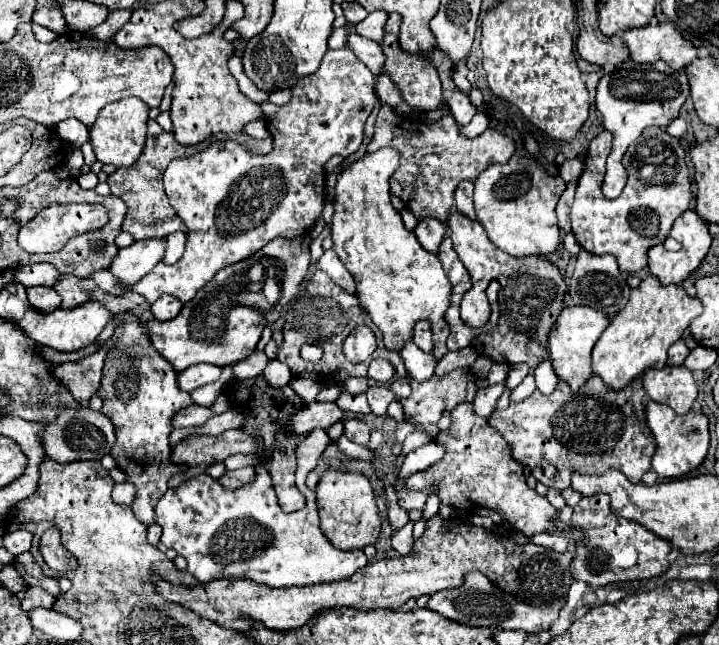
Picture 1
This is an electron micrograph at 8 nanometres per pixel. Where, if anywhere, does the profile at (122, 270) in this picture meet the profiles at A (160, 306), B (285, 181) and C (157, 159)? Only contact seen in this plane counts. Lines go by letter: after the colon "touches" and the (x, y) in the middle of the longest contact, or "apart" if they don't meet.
A: apart
B: touches (145, 274)
C: touches (149, 238)

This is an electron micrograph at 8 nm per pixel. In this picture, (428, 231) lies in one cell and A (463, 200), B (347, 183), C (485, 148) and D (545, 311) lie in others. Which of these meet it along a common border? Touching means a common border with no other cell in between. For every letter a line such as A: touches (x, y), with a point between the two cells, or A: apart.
A: apart
B: touches (421, 244)
C: touches (432, 217)
D: touches (447, 228)

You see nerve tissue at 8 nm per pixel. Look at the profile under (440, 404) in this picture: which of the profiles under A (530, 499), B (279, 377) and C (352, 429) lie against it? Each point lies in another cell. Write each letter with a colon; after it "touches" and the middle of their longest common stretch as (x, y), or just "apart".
A: touches (460, 403)
B: apart
C: apart

